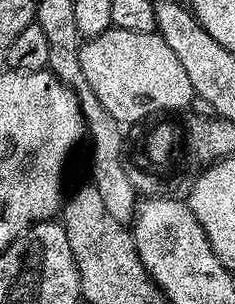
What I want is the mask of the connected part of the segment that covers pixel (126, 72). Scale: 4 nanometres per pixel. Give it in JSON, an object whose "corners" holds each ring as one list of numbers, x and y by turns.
{"corners":[[114,28,110,30,106,30,105,32,101,32,99,35,97,35,95,38,89,38,86,39,80,45,79,47,79,59,81,60,81,72,85,72,85,80,89,80,89,88,93,88,93,92,95,95,97,95,97,100,101,100,101,105,105,107,105,112,109,112,109,116,113,116,113,120,117,120,118,122,124,123,124,124,134,124,136,122,140,122,142,118,149,118,152,116,159,116,162,115,164,112,171,112,167,110,184,110,186,111,188,107,191,105,191,99,195,97,196,92,189,84,189,76,185,72,185,68,181,68,181,60,177,60,177,56,173,56,173,48,169,48,169,44,165,44,165,40,162,36,159,35,158,32,154,34,146,34,145,32,129,32,128,30,116,30]]}

